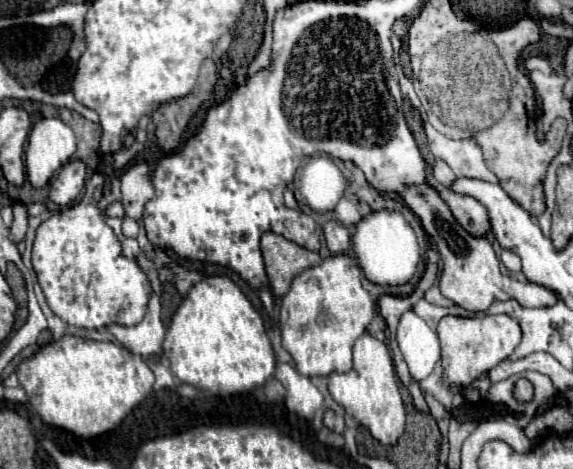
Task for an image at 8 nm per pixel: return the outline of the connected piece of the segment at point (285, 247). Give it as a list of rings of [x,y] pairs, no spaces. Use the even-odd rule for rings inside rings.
[[[274,232],[262,234],[260,248],[266,264],[268,286],[274,296],[284,296],[294,276],[314,264],[320,264],[320,256],[316,252],[310,252]]]

